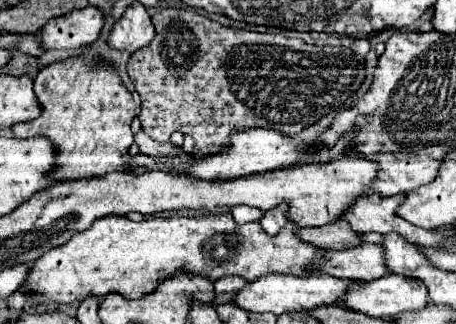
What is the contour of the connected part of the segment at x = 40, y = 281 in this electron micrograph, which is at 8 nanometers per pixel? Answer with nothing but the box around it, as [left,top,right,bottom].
[27,213,325,303]

